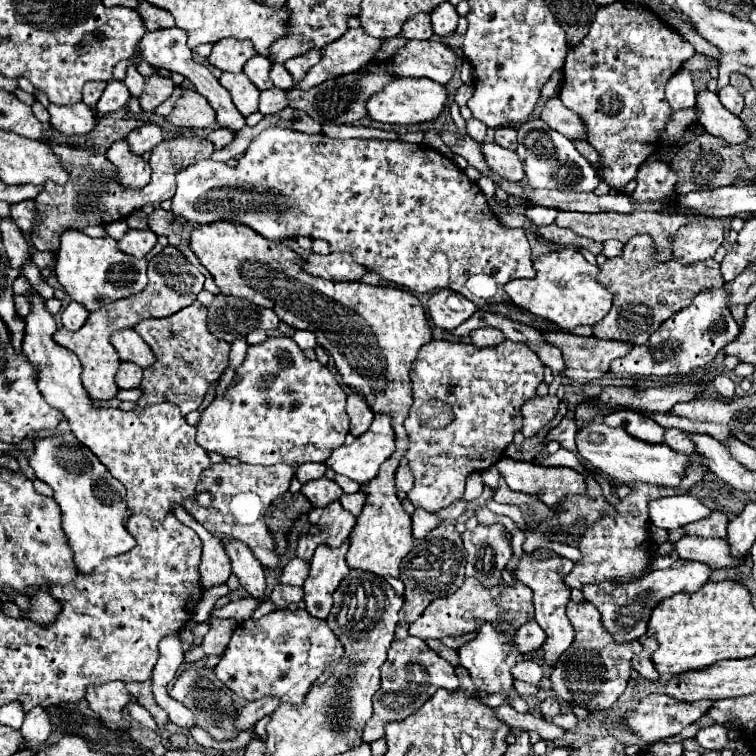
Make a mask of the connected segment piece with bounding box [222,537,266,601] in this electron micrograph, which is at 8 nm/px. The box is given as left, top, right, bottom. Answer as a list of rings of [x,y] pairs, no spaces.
[[[222,537],[222,545],[228,551],[232,559],[232,573],[238,575],[240,585],[258,601],[266,599],[266,577],[260,561],[252,555],[252,551],[246,545],[240,545],[240,541],[228,541],[228,537]]]

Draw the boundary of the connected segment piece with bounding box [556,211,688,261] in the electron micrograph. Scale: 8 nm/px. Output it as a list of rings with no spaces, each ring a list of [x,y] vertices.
[[[558,211],[556,217],[556,225],[558,227],[566,227],[572,229],[576,235],[594,239],[594,241],[608,241],[608,239],[618,239],[620,243],[628,243],[634,235],[650,235],[654,241],[654,249],[656,249],[656,259],[660,261],[668,261],[668,241],[672,239],[672,233],[676,233],[676,229],[680,225],[684,225],[684,221],[688,221],[688,215],[668,215],[668,213],[574,213],[574,211]]]

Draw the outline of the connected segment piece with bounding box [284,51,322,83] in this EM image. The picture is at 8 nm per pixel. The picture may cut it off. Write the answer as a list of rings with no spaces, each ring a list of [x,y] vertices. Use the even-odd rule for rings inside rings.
[[[310,51],[310,53],[306,53],[306,55],[288,59],[288,61],[284,63],[284,67],[286,67],[286,71],[292,75],[294,83],[298,83],[298,81],[304,79],[304,75],[308,73],[308,69],[314,67],[314,65],[320,61],[320,57],[322,57],[320,51]]]

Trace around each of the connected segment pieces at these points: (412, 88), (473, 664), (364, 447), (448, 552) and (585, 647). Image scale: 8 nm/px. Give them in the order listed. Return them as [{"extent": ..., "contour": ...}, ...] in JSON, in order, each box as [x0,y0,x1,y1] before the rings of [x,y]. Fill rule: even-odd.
[{"extent":[366,79,446,125],"contour":[[[394,79],[382,91],[372,95],[366,101],[368,117],[374,121],[390,123],[390,125],[410,125],[410,123],[426,123],[440,115],[446,103],[446,89],[436,85],[436,81],[428,79]]]},{"extent":[458,625,522,705],"contour":[[[482,625],[476,633],[476,639],[472,639],[470,643],[466,643],[464,647],[460,647],[458,655],[460,655],[460,665],[470,673],[470,679],[474,681],[476,689],[492,695],[492,693],[504,693],[506,697],[506,705],[508,697],[510,697],[510,689],[512,689],[512,675],[510,669],[512,665],[516,665],[516,661],[522,659],[522,655],[518,653],[516,645],[512,643],[516,629],[512,629],[512,633],[496,633],[496,629],[492,629],[492,625]]]},{"extent":[326,415,396,483],"contour":[[[376,415],[370,429],[356,437],[350,447],[338,447],[332,457],[326,461],[338,475],[346,475],[356,483],[366,483],[376,477],[380,465],[392,455],[396,449],[394,433],[392,433],[392,419],[384,415]]]},{"extent":[394,521,464,641],"contour":[[[444,521],[424,539],[414,539],[412,551],[408,553],[408,557],[404,557],[400,565],[400,579],[406,585],[404,591],[406,603],[404,609],[400,611],[400,621],[394,635],[396,641],[408,637],[410,623],[414,623],[434,599],[446,597],[448,593],[456,593],[456,589],[460,589],[460,585],[464,583],[464,547],[460,533],[454,529],[452,523]]]},{"extent":[552,603,642,711],"contour":[[[568,603],[568,619],[576,631],[572,649],[560,657],[560,661],[554,665],[552,671],[552,691],[568,701],[570,705],[584,707],[588,711],[600,711],[608,709],[620,693],[624,693],[628,679],[630,679],[630,659],[634,657],[634,651],[642,651],[642,645],[638,641],[628,645],[616,645],[612,641],[612,635],[600,625],[598,609],[592,603]]]}]

